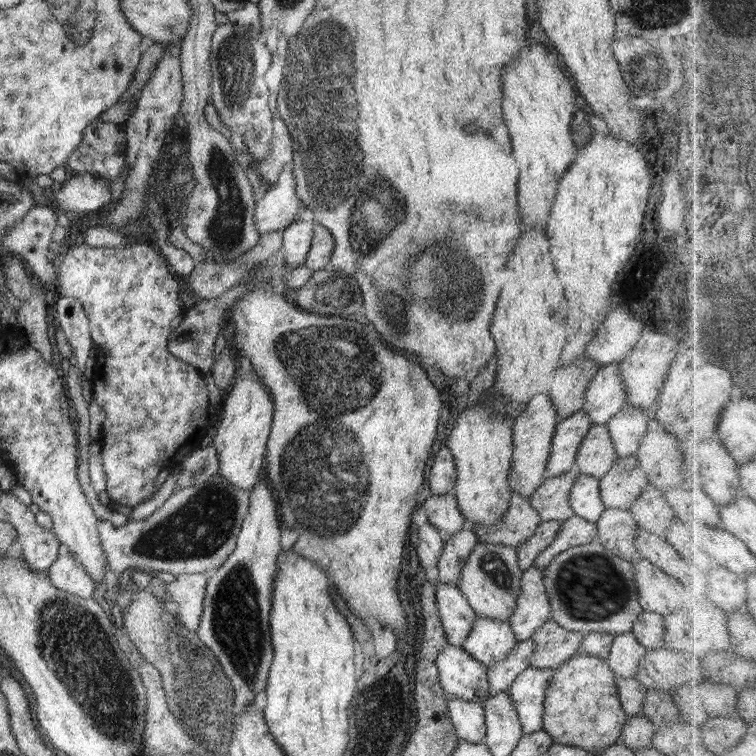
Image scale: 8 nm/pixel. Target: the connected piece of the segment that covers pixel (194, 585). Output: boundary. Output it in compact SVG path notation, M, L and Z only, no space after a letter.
M178 574L176 579L165 586L170 594L170 602L180 606L180 620L188 628L188 632L196 632L198 620L202 614L202 600L206 590L206 576L200 574Z

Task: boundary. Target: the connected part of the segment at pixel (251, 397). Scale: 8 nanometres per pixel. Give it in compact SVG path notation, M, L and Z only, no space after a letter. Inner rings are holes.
M242 368L240 378L234 381L232 391L224 402L220 425L212 435L212 447L216 447L220 469L217 474L224 476L234 487L243 488L251 494L257 479L264 474L264 456L270 436L274 401L266 385L260 381L255 369Z

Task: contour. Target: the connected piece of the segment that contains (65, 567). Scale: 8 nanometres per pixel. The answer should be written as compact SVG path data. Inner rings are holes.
M74 555L59 556L49 568L49 577L54 587L70 592L79 596L79 598L90 600L94 594L94 579L88 575L82 564L78 563L78 559L74 559Z

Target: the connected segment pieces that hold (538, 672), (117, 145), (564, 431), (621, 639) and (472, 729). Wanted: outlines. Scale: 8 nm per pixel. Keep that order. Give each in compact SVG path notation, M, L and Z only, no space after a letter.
M529 666L518 674L507 690L512 698L514 710L518 714L518 720L522 724L522 730L526 734L540 731L543 728L544 699L552 675L553 669Z
M94 120L83 131L82 142L74 149L65 165L69 166L69 173L74 175L94 174L102 177L110 184L116 180L123 170L126 160L127 138L123 124Z
M582 410L562 419L556 425L545 471L546 478L563 476L570 471L576 460L580 443L590 427L592 422Z
M632 632L616 635L605 661L615 672L616 676L632 678L636 676L636 669L642 663L646 647L638 643Z
M448 695L447 707L459 740L474 744L483 742L486 724L482 702L470 702Z

